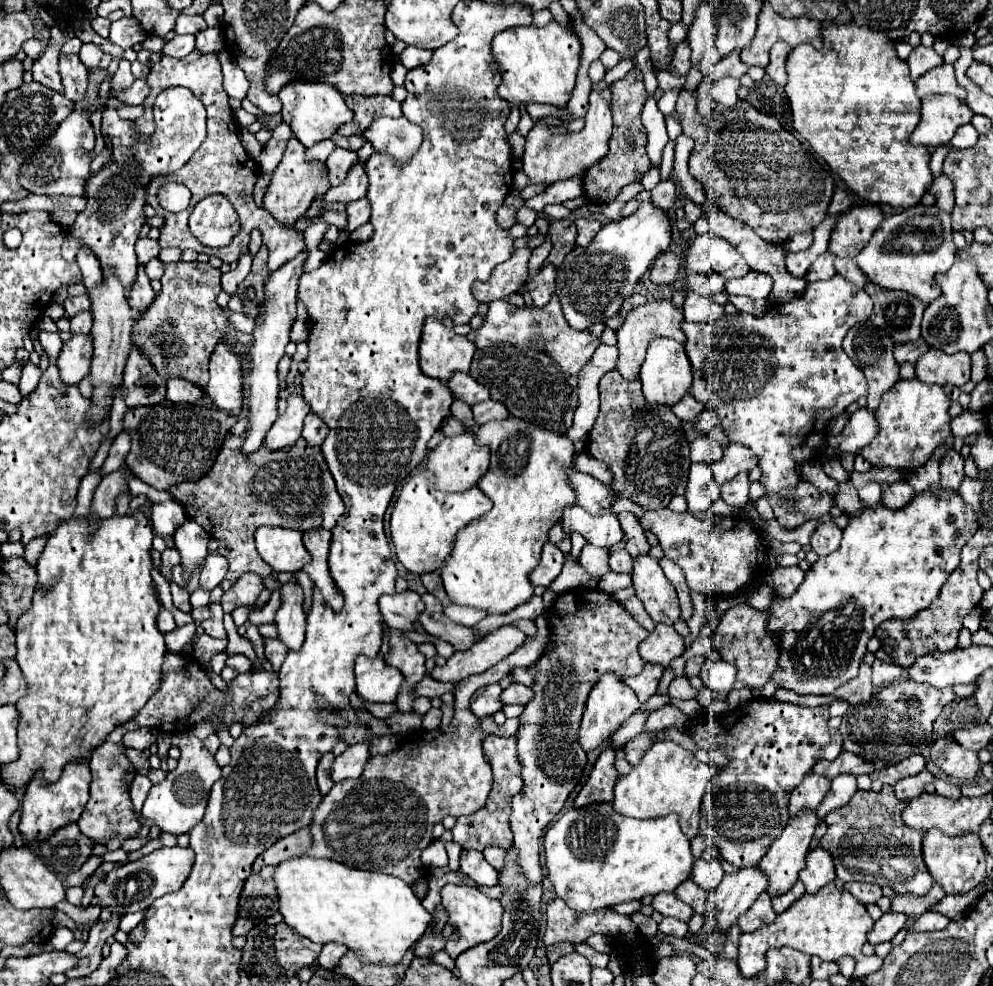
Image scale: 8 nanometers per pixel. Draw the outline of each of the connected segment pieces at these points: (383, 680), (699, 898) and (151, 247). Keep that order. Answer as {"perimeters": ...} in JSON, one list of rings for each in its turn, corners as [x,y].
{"perimeters":[[[[357,657],[355,679],[357,693],[371,703],[395,703],[403,683],[401,671],[395,671],[395,667],[387,665],[381,657]]],[[[687,879],[683,885],[679,885],[675,889],[675,897],[679,897],[683,903],[687,903],[689,907],[693,907],[693,911],[707,915],[705,909],[705,901],[707,901],[707,891],[701,891],[691,879]]],[[[149,237],[139,239],[139,241],[137,241],[137,245],[135,245],[135,249],[137,249],[139,263],[143,263],[143,265],[145,265],[145,263],[149,263],[151,259],[159,257],[159,251],[161,251],[159,243],[157,243],[157,241],[153,241],[153,239],[149,239]]]]}

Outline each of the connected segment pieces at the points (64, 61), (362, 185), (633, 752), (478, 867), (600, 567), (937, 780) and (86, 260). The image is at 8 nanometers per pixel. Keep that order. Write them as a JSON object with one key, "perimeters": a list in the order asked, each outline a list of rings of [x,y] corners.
{"perimeters":[[[[61,55],[59,71],[65,85],[65,95],[73,103],[79,103],[87,91],[87,67],[79,61],[77,55]]],[[[355,163],[355,167],[349,171],[345,181],[339,187],[331,187],[325,193],[327,203],[351,203],[357,199],[363,199],[367,193],[367,175],[361,163]]],[[[643,733],[643,735],[637,735],[635,739],[631,739],[625,747],[625,759],[635,765],[639,763],[639,759],[645,755],[647,747],[651,745],[651,739],[653,739],[653,733]]],[[[463,851],[461,871],[469,875],[477,885],[497,885],[497,871],[483,859],[481,851]]],[[[585,545],[583,547],[583,553],[579,557],[579,563],[595,577],[603,577],[605,573],[609,573],[609,565],[607,565],[607,557],[609,557],[609,551],[607,549],[601,549],[601,547],[595,547],[595,545]]],[[[934,777],[933,783],[927,785],[926,789],[927,792],[935,792],[950,799],[959,799],[962,796],[959,787],[940,777]]],[[[83,245],[77,253],[76,261],[82,272],[83,284],[87,289],[102,281],[100,262],[90,248]]]]}

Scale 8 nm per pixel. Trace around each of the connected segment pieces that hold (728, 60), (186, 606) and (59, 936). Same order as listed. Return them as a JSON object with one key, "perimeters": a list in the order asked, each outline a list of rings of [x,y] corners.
{"perimeters":[[[[731,53],[731,55],[723,57],[723,59],[715,65],[711,77],[713,77],[713,81],[717,81],[717,79],[721,79],[721,77],[739,79],[739,77],[745,75],[745,73],[747,73],[747,65],[741,61],[739,53]]],[[[174,581],[170,582],[170,590],[174,605],[185,613],[191,612],[192,607],[189,603],[189,593],[179,587]]],[[[57,925],[55,931],[53,931],[53,937],[51,937],[51,945],[53,945],[55,949],[61,949],[61,951],[63,951],[73,939],[75,939],[75,937],[73,937],[73,933],[71,933],[69,929]]]]}

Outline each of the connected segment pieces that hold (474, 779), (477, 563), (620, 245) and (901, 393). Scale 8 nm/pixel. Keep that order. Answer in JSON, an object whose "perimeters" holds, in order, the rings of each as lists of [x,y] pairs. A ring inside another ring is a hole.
{"perimeters":[[[[547,613],[539,615],[535,625],[537,633],[527,637],[523,647],[517,647],[485,673],[457,683],[453,693],[455,717],[447,731],[427,731],[423,739],[411,739],[389,755],[375,755],[367,761],[359,779],[345,779],[333,785],[315,809],[311,821],[313,843],[305,853],[307,857],[325,857],[355,869],[387,873],[403,879],[411,887],[425,881],[419,857],[433,841],[433,825],[441,823],[447,815],[461,817],[479,811],[493,785],[491,765],[483,755],[483,739],[487,733],[479,727],[481,719],[471,715],[469,699],[477,689],[503,679],[513,667],[527,667],[539,659],[549,643]],[[359,785],[363,789],[355,789]],[[399,819],[405,819],[405,823],[399,823]]],[[[515,417],[481,425],[475,431],[475,439],[479,445],[489,447],[491,453],[489,471],[487,475],[483,475],[483,479],[479,479],[477,487],[493,501],[493,509],[471,521],[457,533],[451,559],[447,559],[447,563],[443,565],[441,577],[445,591],[453,603],[471,605],[475,609],[487,611],[487,615],[495,615],[507,613],[533,597],[529,573],[539,563],[547,533],[555,523],[563,521],[563,507],[575,505],[575,491],[571,491],[571,483],[567,483],[567,471],[563,471],[563,463],[571,463],[571,467],[575,467],[575,449],[573,441],[567,439],[567,435],[535,427]]],[[[641,191],[637,199],[639,209],[633,215],[605,223],[591,245],[575,247],[557,267],[555,293],[561,299],[567,323],[575,329],[587,329],[617,315],[621,303],[633,293],[649,265],[671,243],[671,223],[667,213],[653,205],[649,191]]],[[[899,379],[899,383],[881,397],[881,405],[875,411],[879,433],[867,447],[861,449],[859,455],[875,467],[913,471],[925,465],[933,451],[951,435],[949,405],[951,403],[943,387],[927,385],[919,379]]]]}

